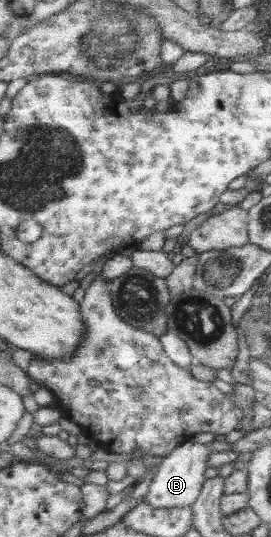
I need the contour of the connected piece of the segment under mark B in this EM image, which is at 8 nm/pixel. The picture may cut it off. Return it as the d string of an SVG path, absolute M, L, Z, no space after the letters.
M187 441L177 447L158 466L157 474L152 478L150 489L145 496L145 502L161 509L173 509L185 506L192 506L202 493L205 477L209 469L209 457L213 454L213 449L205 443L197 441Z

